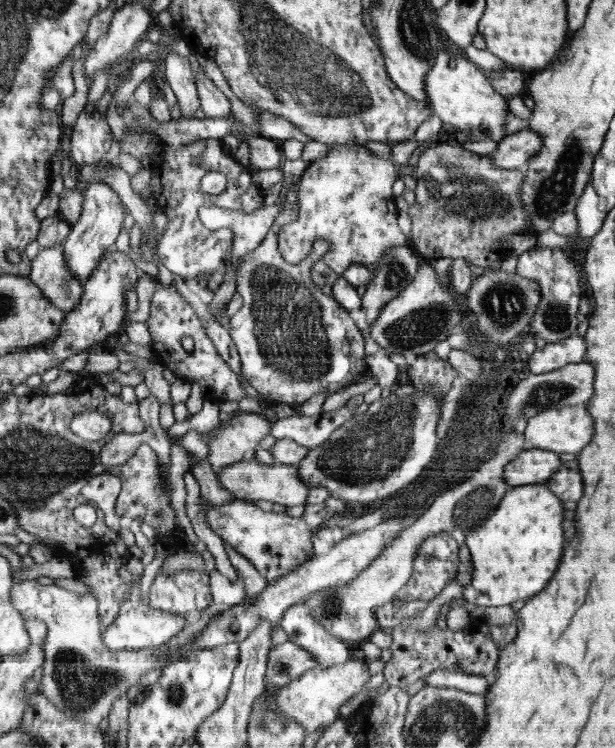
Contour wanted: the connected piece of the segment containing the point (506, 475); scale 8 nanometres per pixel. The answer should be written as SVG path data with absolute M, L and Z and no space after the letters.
M525 448L503 467L503 480L509 488L546 483L562 465L555 452Z

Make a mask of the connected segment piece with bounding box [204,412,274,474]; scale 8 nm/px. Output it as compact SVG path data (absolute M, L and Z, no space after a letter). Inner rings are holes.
M242 412L234 414L230 422L221 422L212 430L204 441L208 444L209 463L212 466L213 472L219 474L222 468L234 464L242 459L245 459L249 454L254 453L255 448L264 436L269 435L271 426L274 421L265 418L265 415Z

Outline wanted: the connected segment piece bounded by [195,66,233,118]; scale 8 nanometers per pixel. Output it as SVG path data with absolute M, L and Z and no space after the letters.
M198 66L198 74L195 77L195 86L200 98L201 108L208 118L232 117L230 100L224 95L212 80L206 76L204 68Z

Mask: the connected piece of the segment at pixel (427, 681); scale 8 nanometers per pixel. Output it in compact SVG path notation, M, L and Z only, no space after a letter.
M438 669L431 671L424 679L424 686L438 686L440 688L456 688L463 692L485 695L488 691L490 677L466 674L460 671Z

